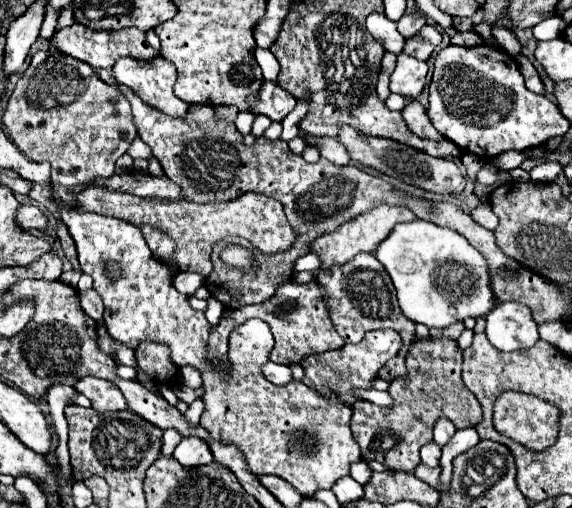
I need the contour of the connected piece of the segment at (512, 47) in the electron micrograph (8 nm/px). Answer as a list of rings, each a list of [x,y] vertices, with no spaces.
[[[493,26],[493,28],[491,28],[491,34],[493,34],[493,38],[495,38],[511,56],[519,56],[519,54],[521,54],[521,44],[519,44],[519,40],[517,40],[517,36],[515,36],[513,32],[509,32],[507,28],[497,28],[497,26]]]

